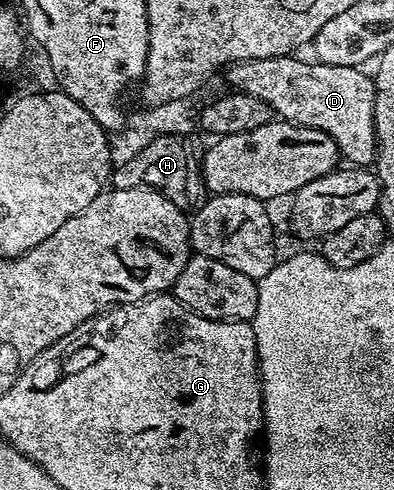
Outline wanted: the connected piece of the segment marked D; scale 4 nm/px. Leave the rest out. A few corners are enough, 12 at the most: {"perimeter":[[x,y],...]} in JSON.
{"perimeter":[[243,60],[229,89],[322,130],[349,165],[376,162],[363,67]]}

